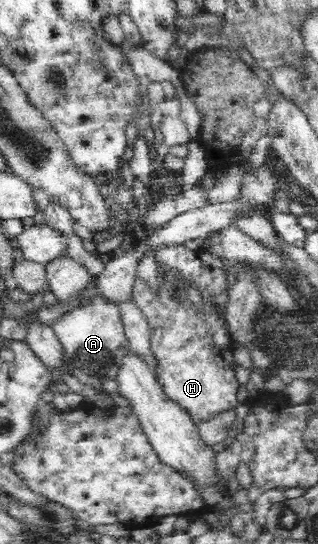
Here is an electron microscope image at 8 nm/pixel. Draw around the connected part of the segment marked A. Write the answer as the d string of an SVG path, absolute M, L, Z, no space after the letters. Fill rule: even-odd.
M94 297L86 305L74 308L52 323L52 330L64 348L64 372L94 388L102 388L106 379L115 379L121 357L127 350L120 308L115 303Z

